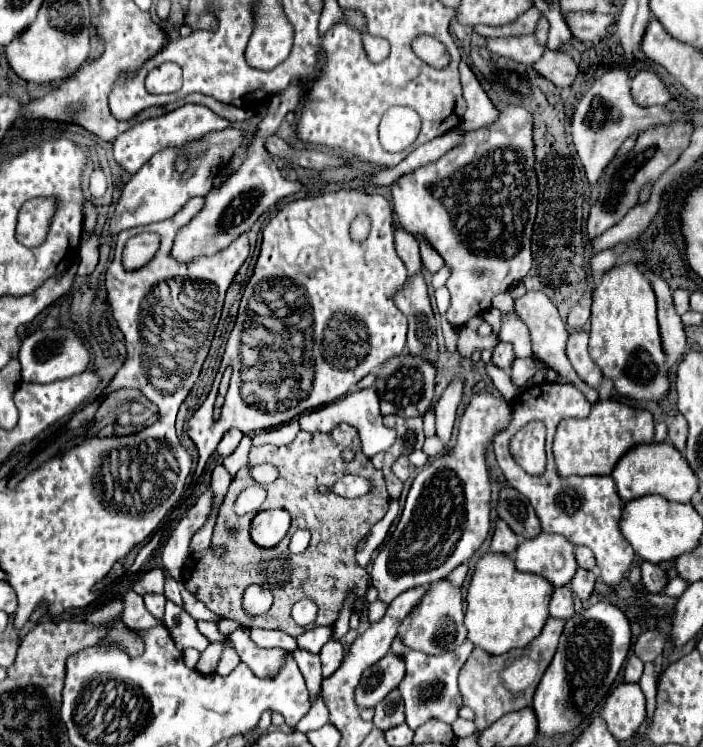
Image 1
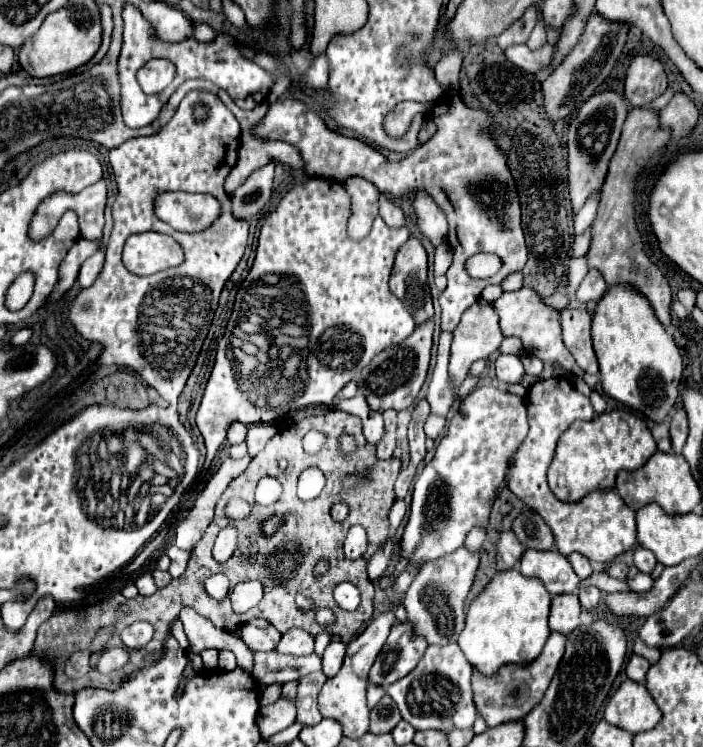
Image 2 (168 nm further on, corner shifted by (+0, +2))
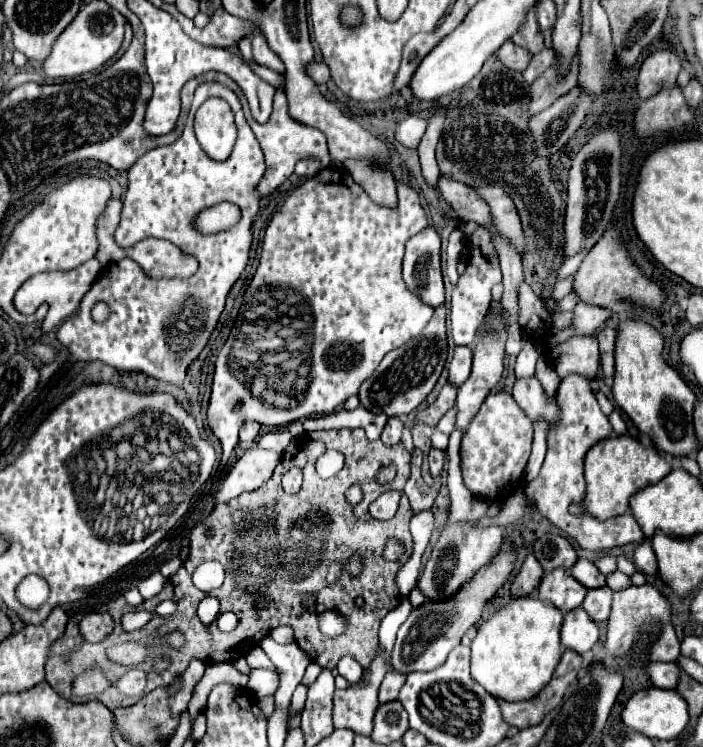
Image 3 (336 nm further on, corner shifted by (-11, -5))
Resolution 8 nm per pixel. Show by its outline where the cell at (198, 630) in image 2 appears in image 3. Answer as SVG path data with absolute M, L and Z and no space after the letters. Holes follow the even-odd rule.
M254 668L250 670L250 680L248 680L248 690L252 690L258 698L274 694L278 688L278 674L268 668Z

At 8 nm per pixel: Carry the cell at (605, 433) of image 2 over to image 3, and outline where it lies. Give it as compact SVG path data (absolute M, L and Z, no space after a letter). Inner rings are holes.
M630 434L622 436L610 436L600 442L596 442L586 458L584 458L584 478L586 478L586 492L584 500L580 504L572 504L572 512L576 516L588 512L590 516L596 516L598 520L608 520L612 516L620 516L628 508L628 498L650 486L660 482L672 468L668 466L662 452L654 446L642 446L636 438Z

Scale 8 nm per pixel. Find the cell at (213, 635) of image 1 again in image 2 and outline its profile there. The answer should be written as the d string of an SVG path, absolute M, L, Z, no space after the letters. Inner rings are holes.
M219 651L219 669L233 671L237 667L236 657L229 651Z

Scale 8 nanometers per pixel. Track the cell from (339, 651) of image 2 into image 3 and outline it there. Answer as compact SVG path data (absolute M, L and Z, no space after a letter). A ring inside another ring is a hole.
M344 656L344 658L340 658L340 662L338 662L338 672L340 672L340 676L344 676L350 684L356 684L356 682L360 680L360 676L362 676L362 666L360 666L354 658Z

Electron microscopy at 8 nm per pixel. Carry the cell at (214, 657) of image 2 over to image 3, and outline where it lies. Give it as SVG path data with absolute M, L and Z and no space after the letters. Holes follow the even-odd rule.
M208 664L206 666L206 672L202 676L202 680L198 682L198 688L194 692L194 698L190 702L190 708L192 708L192 720L196 720L196 716L202 712L204 704L206 704L206 698L210 694L210 690L220 684L220 682L232 682L236 688L240 686L246 686L248 682L248 676L238 672L234 664Z

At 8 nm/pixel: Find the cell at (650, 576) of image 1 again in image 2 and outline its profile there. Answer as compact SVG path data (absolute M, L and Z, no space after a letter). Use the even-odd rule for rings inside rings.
M643 547L635 549L635 567L641 573L651 573L655 563L657 563L657 559L655 559L655 555L649 549L643 549Z

